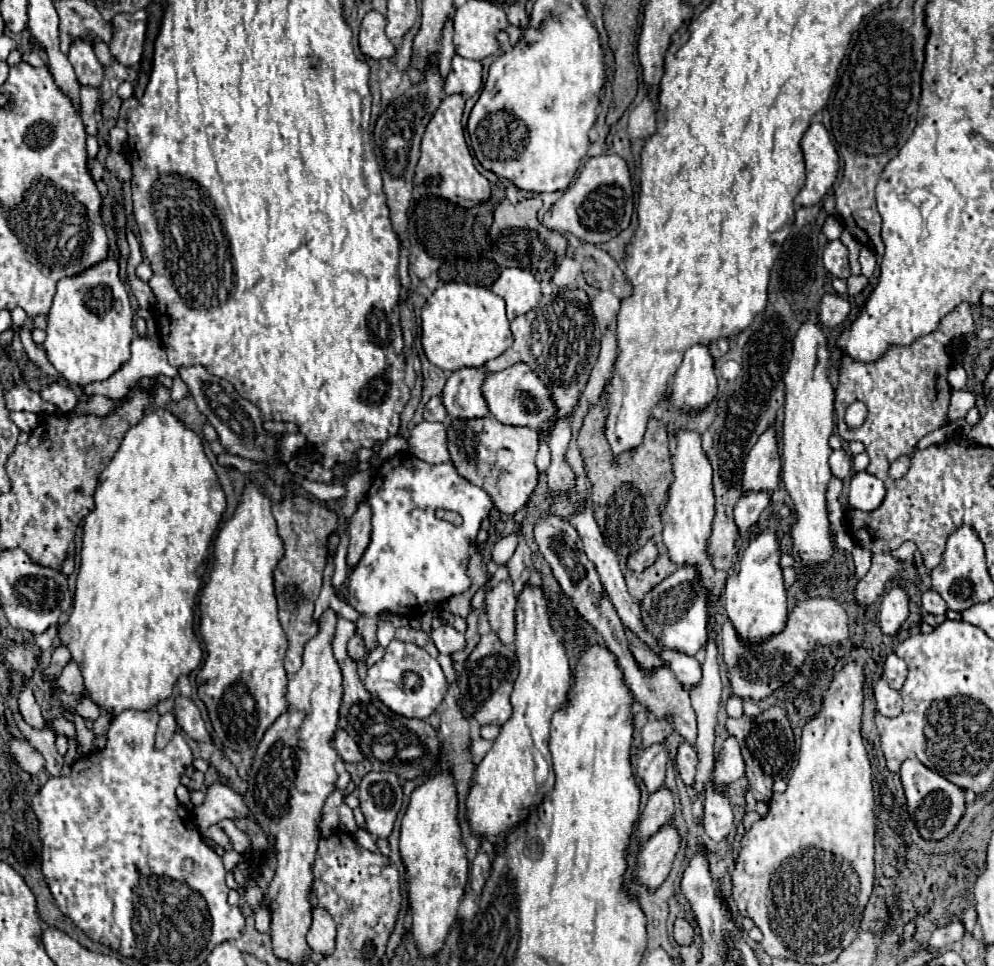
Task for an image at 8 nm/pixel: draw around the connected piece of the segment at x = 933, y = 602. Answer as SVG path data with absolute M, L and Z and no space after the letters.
M929 589L923 593L923 609L927 613L933 613L933 615L943 615L947 611L947 605L935 589Z

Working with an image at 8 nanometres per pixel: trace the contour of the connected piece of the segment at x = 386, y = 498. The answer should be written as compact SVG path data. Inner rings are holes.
M399 453L377 469L365 501L373 513L371 543L349 575L347 603L359 613L355 621L357 635L371 651L377 647L375 629L381 613L389 611L407 619L419 619L423 613L417 613L417 607L433 609L469 587L467 565L478 547L477 535L473 537L481 521L489 517L493 501L483 489L459 477L453 463L429 465L411 453ZM437 509L459 513L463 519L461 527L435 517Z

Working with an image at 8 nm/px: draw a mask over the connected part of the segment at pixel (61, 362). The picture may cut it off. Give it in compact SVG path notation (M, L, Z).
M107 257L99 267L91 267L83 275L75 279L61 279L57 285L57 293L53 297L53 305L47 317L47 339L43 343L49 361L61 373L61 377L69 383L71 389L83 389L89 383L105 381L115 375L123 363L129 361L129 345L133 339L133 309L129 305L129 293L125 283L119 277L119 263Z

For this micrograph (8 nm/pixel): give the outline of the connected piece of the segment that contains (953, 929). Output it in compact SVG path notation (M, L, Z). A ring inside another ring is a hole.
M955 919L939 929L933 931L931 935L931 941L929 941L929 947L931 949L939 949L939 947L945 947L945 945L951 945L955 941L959 941L965 933L965 927L963 927L963 921L961 919Z

